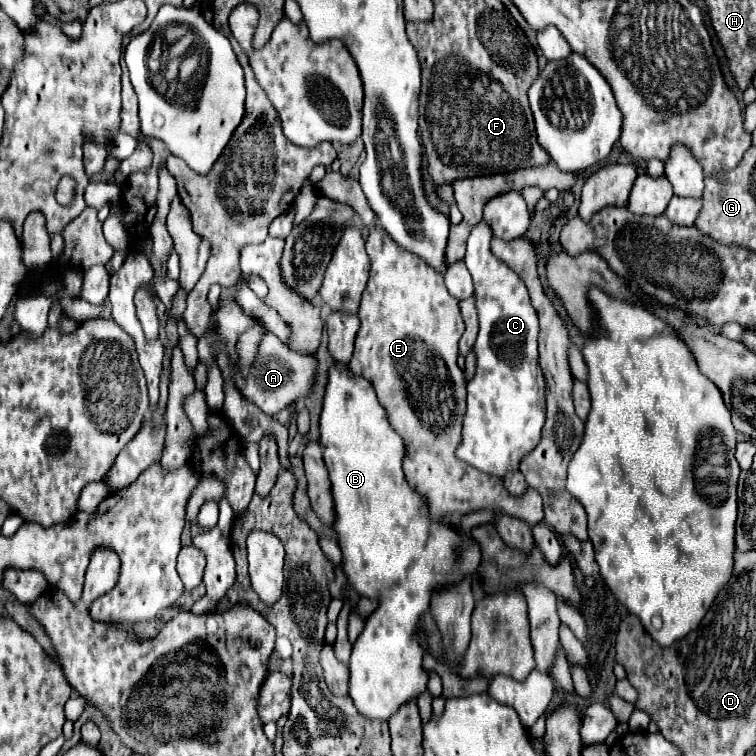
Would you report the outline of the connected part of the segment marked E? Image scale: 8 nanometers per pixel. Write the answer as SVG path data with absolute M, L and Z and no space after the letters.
M368 229L366 251L372 261L370 279L362 293L358 317L360 329L356 335L356 349L350 359L352 373L368 379L378 395L380 405L384 405L390 425L402 435L406 445L404 473L412 489L424 495L430 503L430 515L440 519L450 511L456 515L468 515L472 511L504 511L512 517L524 519L530 525L536 525L544 519L544 501L540 493L532 487L526 489L524 497L512 497L502 485L500 477L488 477L472 465L464 465L456 459L456 445L460 445L460 425L464 421L466 409L466 381L464 373L458 367L458 341L464 333L464 321L460 313L460 301L452 297L444 285L440 273L432 271L416 255L400 249L384 229Z

